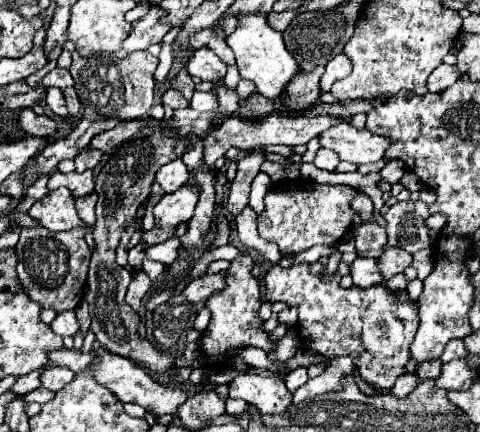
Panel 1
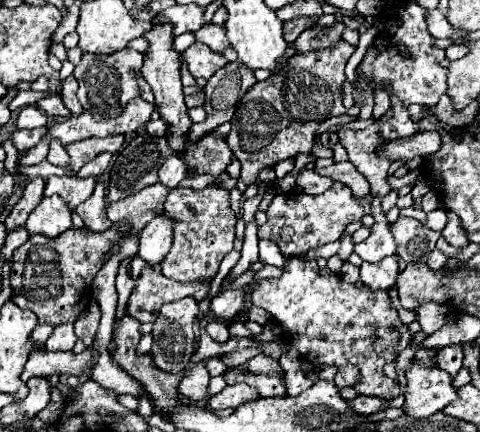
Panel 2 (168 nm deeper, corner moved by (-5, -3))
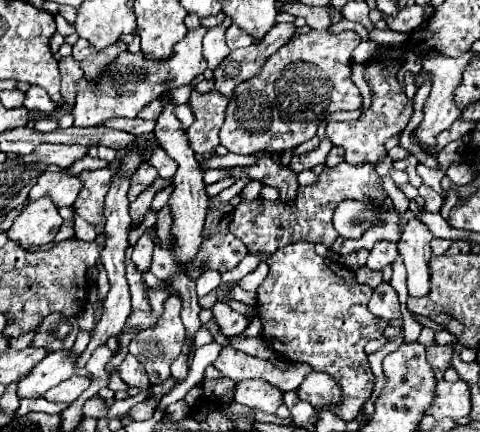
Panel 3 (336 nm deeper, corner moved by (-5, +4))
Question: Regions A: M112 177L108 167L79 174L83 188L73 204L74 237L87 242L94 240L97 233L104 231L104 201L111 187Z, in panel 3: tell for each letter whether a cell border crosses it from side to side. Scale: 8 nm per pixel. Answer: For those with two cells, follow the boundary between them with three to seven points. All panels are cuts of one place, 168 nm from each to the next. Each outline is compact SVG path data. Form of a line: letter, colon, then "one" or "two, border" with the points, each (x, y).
A: two, border (75, 213), (88, 221), (98, 232)

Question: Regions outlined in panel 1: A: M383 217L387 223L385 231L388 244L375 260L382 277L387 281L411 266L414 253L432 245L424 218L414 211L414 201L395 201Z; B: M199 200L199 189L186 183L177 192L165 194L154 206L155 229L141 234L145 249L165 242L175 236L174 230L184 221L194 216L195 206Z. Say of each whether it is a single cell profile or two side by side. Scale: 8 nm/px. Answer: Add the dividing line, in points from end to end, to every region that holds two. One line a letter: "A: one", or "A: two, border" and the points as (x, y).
A: two, border (387, 245), (401, 247), (412, 255)
B: one

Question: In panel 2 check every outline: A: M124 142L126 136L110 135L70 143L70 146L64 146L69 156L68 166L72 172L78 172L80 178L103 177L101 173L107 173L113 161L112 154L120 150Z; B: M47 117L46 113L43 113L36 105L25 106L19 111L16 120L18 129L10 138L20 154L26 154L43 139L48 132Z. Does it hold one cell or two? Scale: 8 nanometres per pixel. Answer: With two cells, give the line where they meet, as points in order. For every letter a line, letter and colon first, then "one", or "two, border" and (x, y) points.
A: two, border (111, 154), (107, 151), (97, 154), (78, 172)
B: two, border (45, 127), (38, 126), (30, 129), (22, 127), (18, 129)

